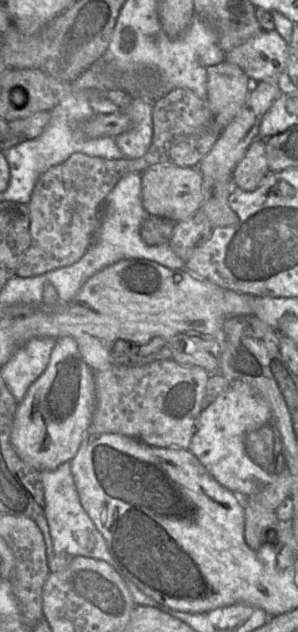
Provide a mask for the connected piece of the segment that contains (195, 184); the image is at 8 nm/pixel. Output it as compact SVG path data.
M155 164L141 173L141 201L143 208L154 216L173 220L186 220L193 216L203 201L203 175L198 167Z

